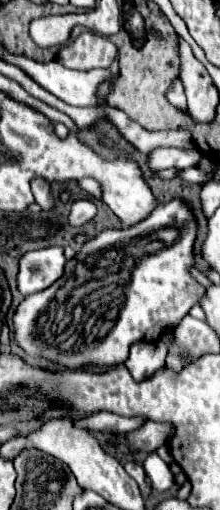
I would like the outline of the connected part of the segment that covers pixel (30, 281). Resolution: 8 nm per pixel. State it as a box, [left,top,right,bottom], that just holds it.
[17,246,65,296]

